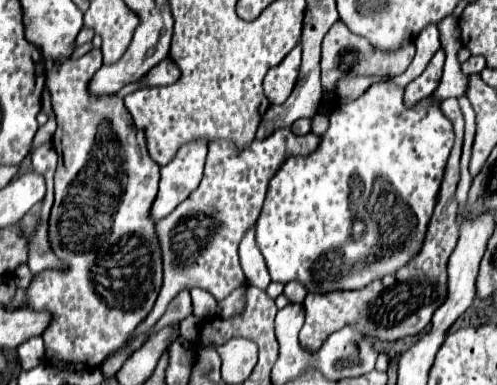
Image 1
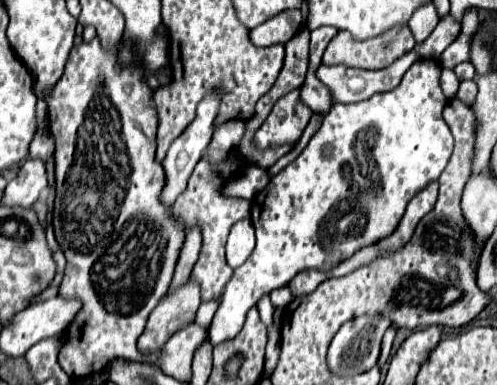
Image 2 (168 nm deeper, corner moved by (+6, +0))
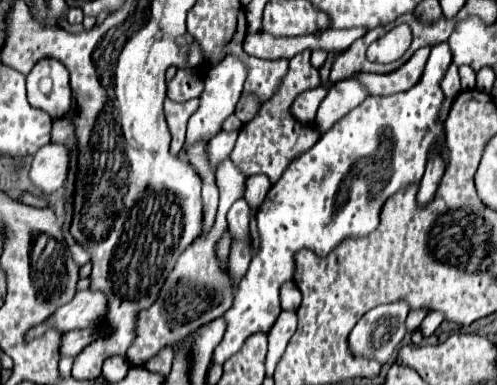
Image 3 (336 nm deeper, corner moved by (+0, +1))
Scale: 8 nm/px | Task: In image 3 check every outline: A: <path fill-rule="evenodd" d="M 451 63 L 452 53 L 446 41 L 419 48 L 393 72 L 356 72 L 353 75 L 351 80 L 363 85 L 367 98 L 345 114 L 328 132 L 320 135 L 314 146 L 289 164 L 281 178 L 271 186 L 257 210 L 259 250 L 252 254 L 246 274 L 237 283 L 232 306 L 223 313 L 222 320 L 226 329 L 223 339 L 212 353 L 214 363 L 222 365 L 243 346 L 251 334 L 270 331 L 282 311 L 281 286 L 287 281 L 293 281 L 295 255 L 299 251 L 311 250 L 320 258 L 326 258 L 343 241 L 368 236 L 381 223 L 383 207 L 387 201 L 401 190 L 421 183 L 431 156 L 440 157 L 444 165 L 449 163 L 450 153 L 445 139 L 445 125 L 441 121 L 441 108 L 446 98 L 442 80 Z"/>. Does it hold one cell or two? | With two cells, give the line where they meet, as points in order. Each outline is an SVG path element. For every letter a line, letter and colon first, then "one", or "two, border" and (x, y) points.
A: two, border (434, 45), (420, 77), (412, 86), (388, 95), (368, 95)

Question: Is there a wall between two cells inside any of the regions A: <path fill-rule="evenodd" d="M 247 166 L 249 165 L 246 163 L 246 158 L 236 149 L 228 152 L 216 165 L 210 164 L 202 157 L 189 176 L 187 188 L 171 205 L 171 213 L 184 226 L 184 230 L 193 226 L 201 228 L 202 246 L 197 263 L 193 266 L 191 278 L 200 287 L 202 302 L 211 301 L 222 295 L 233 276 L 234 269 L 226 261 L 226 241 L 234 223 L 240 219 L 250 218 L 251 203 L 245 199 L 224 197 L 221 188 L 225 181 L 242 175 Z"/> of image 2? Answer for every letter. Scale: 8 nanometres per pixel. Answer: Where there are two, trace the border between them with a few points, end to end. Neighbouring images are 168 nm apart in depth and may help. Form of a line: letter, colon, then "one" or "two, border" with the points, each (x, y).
A: one

